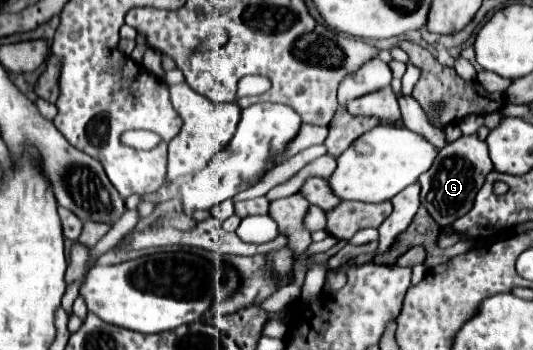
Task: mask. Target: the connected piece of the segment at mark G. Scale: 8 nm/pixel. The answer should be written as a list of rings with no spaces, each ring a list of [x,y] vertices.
[[[462,135],[460,139],[448,143],[444,149],[438,151],[434,165],[422,173],[420,177],[420,203],[432,215],[432,219],[440,225],[452,225],[456,219],[466,215],[472,205],[478,189],[484,185],[486,175],[494,169],[488,157],[488,145],[478,139],[478,135]]]

